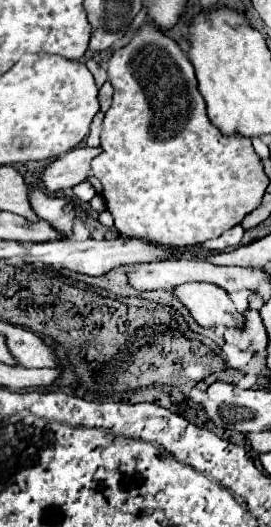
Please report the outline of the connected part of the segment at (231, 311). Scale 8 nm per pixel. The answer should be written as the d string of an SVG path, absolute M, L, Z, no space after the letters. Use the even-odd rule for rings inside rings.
M185 283L173 293L201 327L209 329L223 325L229 329L243 329L243 315L237 313L233 301L223 289L209 283Z

